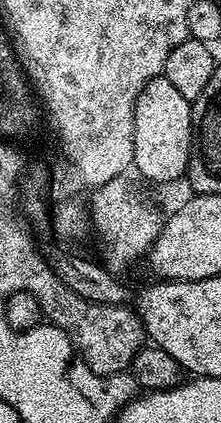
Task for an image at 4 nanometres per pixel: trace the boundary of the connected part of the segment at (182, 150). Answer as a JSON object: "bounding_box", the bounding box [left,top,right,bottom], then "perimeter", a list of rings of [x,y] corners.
{"bounding_box":[134,76,194,182],"perimeter":[[[163,76],[151,78],[136,97],[134,116],[134,170],[141,179],[152,182],[172,182],[188,173],[188,159],[194,149],[194,106],[170,80]]]}

